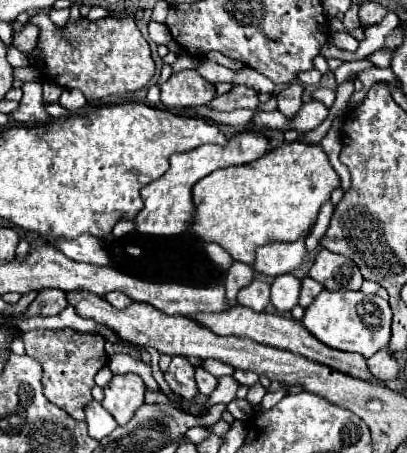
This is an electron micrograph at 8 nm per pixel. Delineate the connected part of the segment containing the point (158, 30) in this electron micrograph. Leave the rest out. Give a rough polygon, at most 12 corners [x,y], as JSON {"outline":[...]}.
{"outline":[[148,23],[148,33],[157,45],[173,39],[167,26]]}

